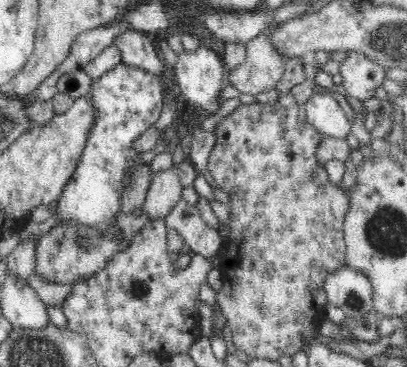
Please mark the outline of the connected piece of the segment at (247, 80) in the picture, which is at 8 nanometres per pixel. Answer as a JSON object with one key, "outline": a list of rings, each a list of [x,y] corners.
{"outline":[[[268,31],[248,40],[246,60],[234,70],[226,71],[226,82],[242,94],[256,96],[274,89],[285,74],[286,58],[269,40]]]}

